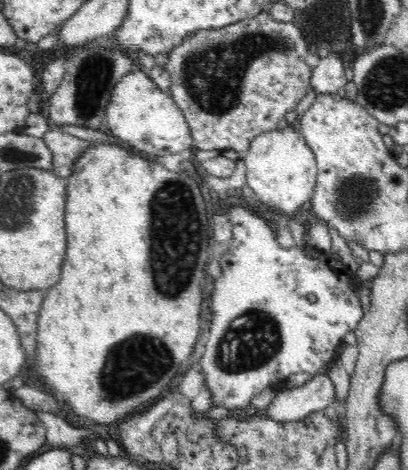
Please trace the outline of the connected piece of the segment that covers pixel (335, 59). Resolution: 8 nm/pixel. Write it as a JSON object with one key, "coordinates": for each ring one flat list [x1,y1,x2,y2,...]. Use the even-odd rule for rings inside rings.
{"coordinates":[[339,54,323,57,312,70,310,86,318,94,337,94,347,84,345,77,345,64]]}

